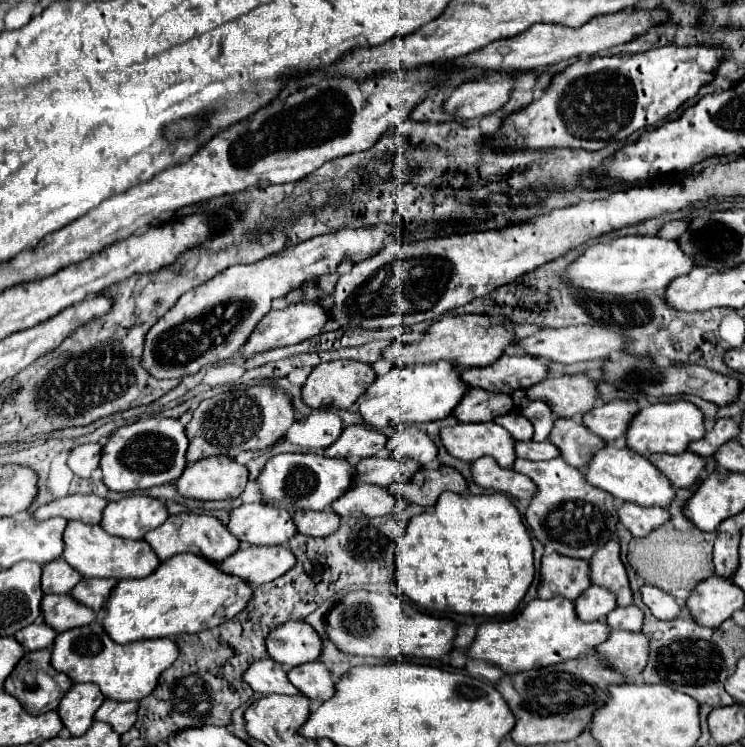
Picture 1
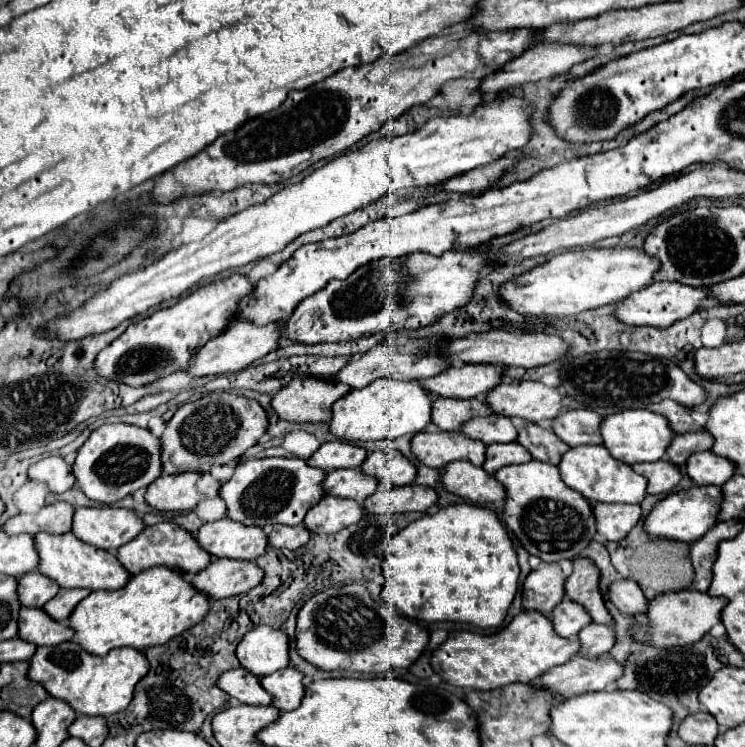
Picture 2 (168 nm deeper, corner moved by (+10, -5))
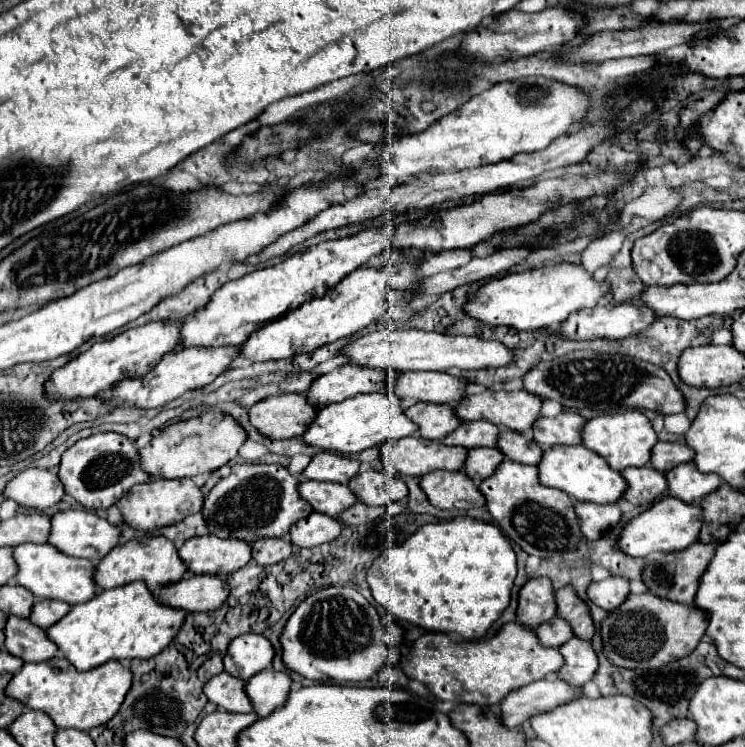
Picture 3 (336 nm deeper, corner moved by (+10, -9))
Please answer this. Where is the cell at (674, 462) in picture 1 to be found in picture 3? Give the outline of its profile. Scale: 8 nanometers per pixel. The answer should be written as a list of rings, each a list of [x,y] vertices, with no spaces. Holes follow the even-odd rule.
[[[652,466],[628,468],[628,470],[622,470],[622,476],[628,482],[628,490],[624,498],[636,506],[648,506],[668,490],[666,476],[654,470]]]

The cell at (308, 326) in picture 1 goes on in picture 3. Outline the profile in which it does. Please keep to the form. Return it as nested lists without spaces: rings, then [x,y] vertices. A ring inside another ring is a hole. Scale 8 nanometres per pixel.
[[[220,346],[220,348],[184,348],[172,354],[166,354],[160,364],[150,370],[144,378],[130,378],[126,382],[116,384],[108,398],[118,406],[138,406],[138,408],[154,408],[164,406],[166,402],[182,396],[188,390],[198,390],[208,386],[216,376],[230,370],[230,364],[240,356],[240,346]]]

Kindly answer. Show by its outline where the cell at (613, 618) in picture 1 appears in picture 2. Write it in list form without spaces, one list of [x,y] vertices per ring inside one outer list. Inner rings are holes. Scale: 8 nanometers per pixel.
[[[588,624],[578,634],[580,640],[580,656],[598,658],[606,654],[614,646],[614,628],[602,624]]]

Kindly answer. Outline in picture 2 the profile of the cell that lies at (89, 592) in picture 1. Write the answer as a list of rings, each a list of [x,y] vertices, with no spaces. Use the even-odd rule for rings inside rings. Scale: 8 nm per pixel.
[[[58,590],[58,594],[46,602],[42,608],[44,612],[48,612],[48,616],[52,616],[56,622],[66,622],[68,616],[72,614],[72,610],[76,608],[76,604],[86,598],[90,594],[90,590]]]

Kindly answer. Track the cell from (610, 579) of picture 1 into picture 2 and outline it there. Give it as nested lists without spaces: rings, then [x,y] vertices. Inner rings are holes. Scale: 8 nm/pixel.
[[[576,558],[574,572],[566,578],[566,596],[572,602],[584,606],[592,622],[612,624],[612,618],[604,606],[604,598],[598,590],[598,578],[600,572],[592,562],[588,562],[586,558]]]

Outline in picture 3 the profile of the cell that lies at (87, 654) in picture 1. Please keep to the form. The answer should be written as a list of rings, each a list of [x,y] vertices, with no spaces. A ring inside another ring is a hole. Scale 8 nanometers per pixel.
[[[64,656],[46,662],[24,664],[6,686],[6,694],[24,702],[28,708],[44,710],[56,726],[90,730],[108,722],[122,706],[132,686],[132,670],[118,660],[108,660],[102,666],[80,672]]]

